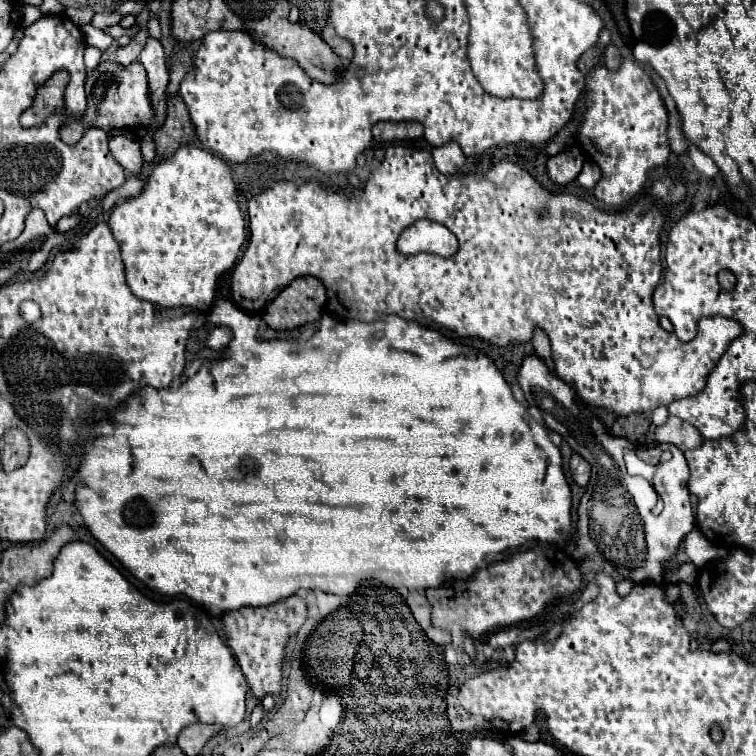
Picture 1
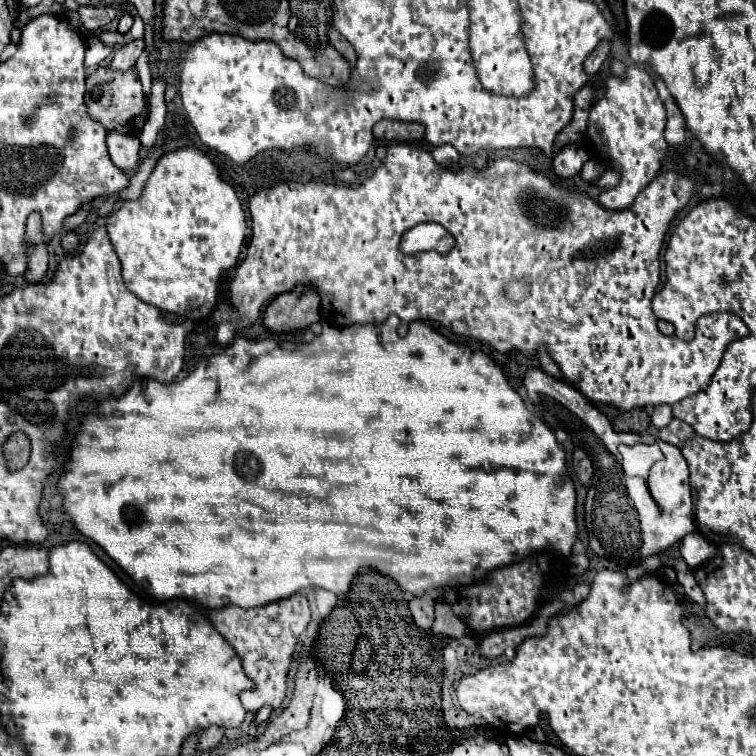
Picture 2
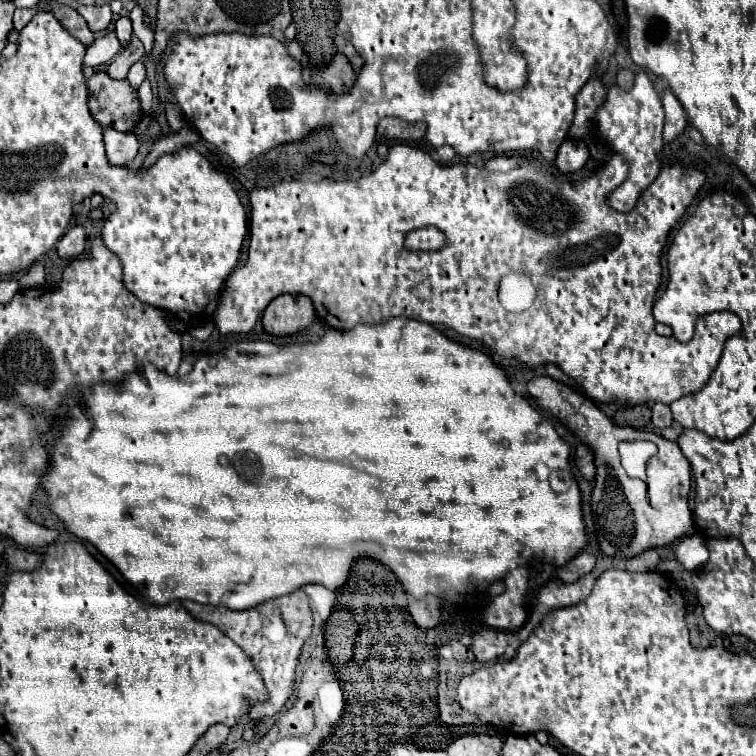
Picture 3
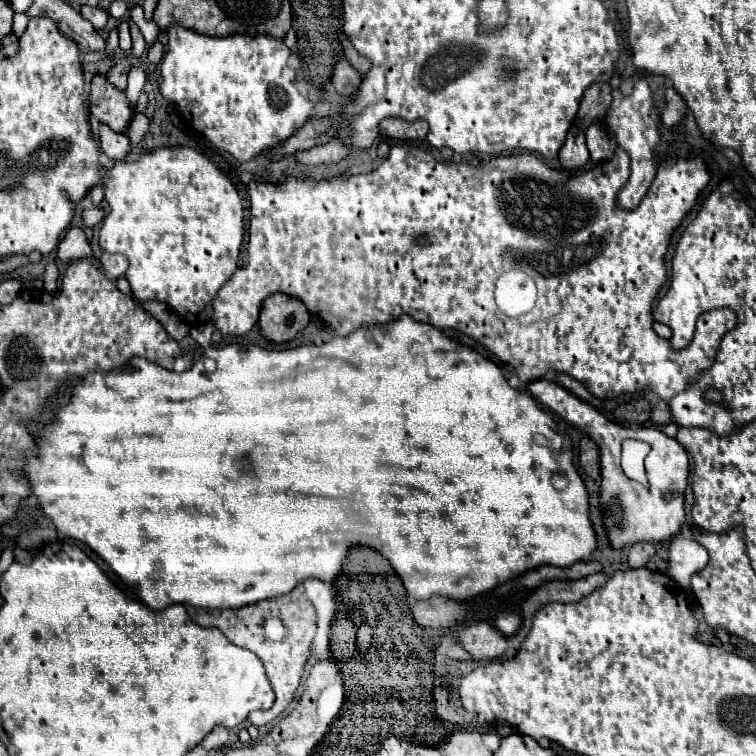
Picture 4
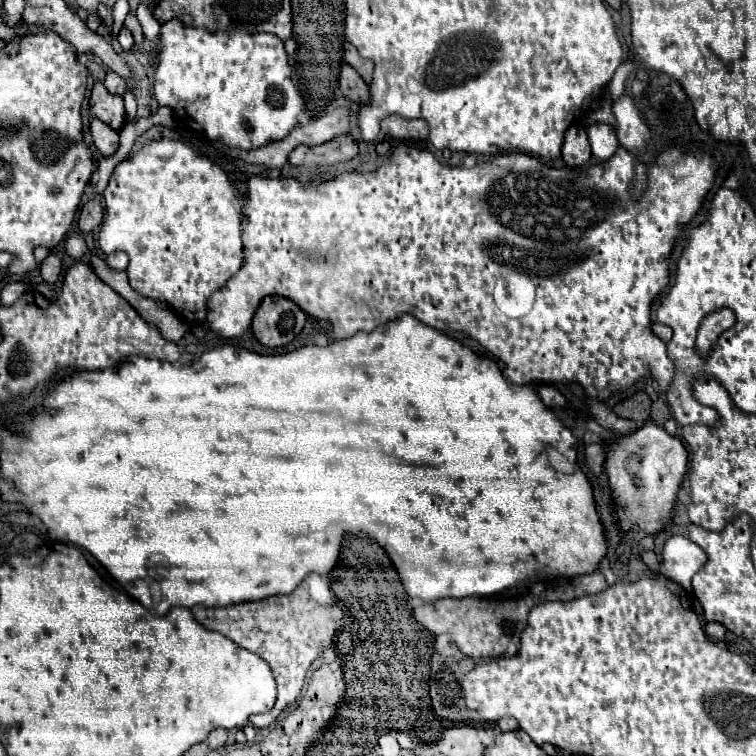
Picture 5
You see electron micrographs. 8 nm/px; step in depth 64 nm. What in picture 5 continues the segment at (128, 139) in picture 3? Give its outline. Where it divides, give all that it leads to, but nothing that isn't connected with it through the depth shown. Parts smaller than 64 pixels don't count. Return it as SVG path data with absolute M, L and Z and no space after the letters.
M92 120L90 122L90 134L92 134L92 140L94 140L94 146L100 154L104 156L110 156L116 152L118 148L118 132L108 128L104 122L100 120Z

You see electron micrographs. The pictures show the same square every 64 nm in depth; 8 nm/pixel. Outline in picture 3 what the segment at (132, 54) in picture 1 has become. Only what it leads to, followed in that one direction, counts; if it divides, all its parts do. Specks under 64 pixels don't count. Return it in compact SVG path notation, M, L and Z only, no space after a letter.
M132 36L130 46L124 48L120 54L116 54L112 58L112 62L110 62L106 72L110 74L110 78L126 78L130 66L134 62L138 62L142 56L144 56L144 46L142 46L142 42L136 36Z

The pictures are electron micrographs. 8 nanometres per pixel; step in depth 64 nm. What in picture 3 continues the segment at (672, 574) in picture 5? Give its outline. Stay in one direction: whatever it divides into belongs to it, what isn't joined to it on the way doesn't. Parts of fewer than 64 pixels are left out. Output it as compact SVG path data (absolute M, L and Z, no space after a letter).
M698 534L680 538L674 552L676 552L676 560L682 564L686 572L694 572L696 568L708 562L708 548L704 548L704 540Z

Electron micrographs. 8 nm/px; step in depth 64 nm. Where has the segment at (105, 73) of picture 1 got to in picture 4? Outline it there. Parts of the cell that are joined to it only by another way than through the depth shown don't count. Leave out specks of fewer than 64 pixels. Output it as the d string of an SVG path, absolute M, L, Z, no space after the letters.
M94 76L90 88L90 114L108 124L114 132L124 132L132 116L126 92L114 88L106 76Z

